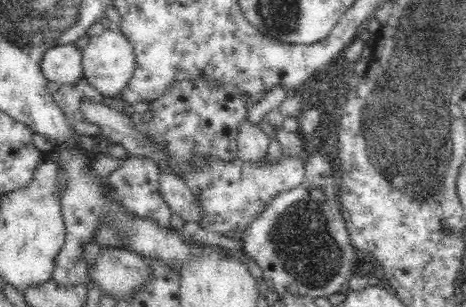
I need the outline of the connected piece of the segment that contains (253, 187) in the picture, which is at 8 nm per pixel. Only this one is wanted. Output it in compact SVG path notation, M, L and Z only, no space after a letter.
M282 154L278 161L267 159L262 166L244 164L237 158L234 158L232 162L219 162L217 158L214 158L214 160L208 162L208 166L205 166L205 162L196 162L196 172L186 172L184 176L180 177L188 183L194 195L198 195L200 203L204 205L206 218L202 220L200 226L204 230L224 235L230 239L240 240L242 229L255 216L258 216L263 206L271 198L274 198L278 193L296 188L302 182L303 176L305 175L305 165L302 161L304 158L301 157L300 160L294 160L293 158L285 158Z

